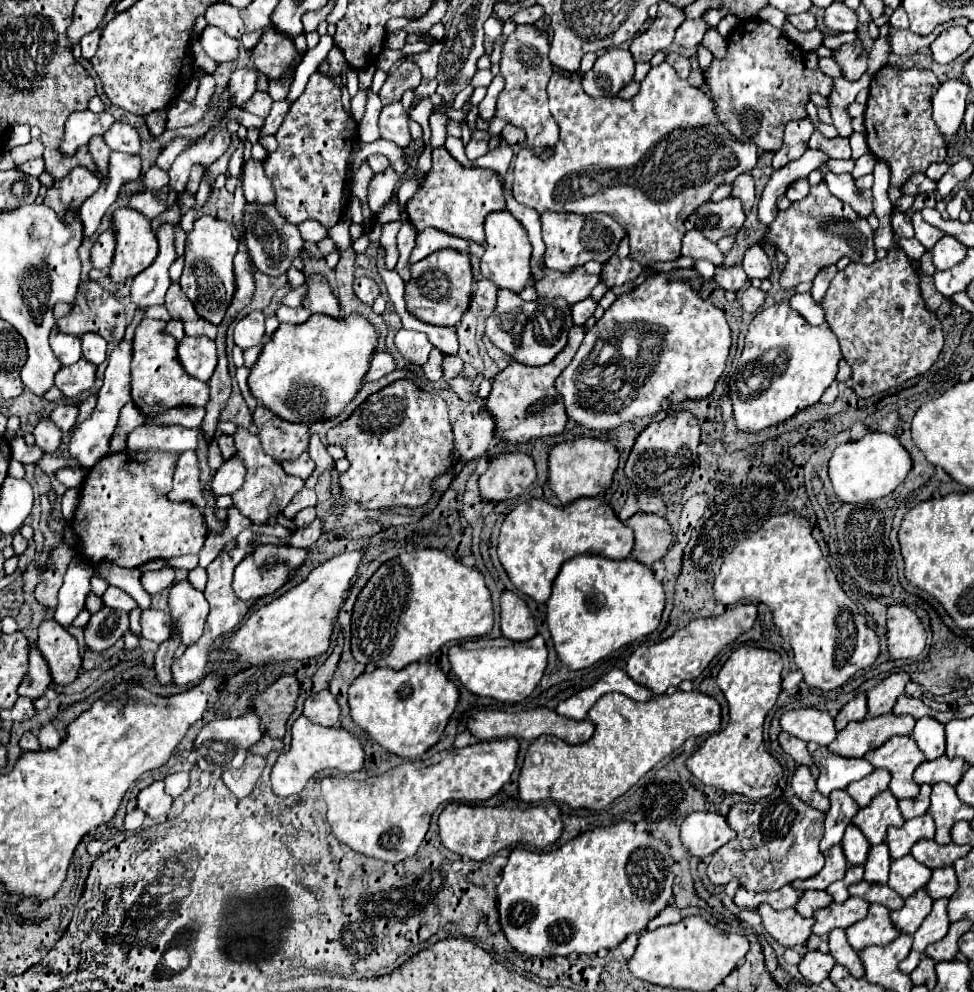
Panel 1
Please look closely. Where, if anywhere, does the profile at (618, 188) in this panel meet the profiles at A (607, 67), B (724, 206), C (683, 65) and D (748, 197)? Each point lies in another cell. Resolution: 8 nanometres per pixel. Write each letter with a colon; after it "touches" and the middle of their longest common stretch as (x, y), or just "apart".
A: touches (594, 97)
B: touches (700, 205)
C: touches (675, 70)
D: touches (739, 175)

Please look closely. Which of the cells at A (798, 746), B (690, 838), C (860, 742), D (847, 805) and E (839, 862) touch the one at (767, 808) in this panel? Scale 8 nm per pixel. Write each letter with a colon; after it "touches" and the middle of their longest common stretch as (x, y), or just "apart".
A: apart
B: touches (731, 839)
C: apart
D: touches (822, 834)
E: touches (815, 873)

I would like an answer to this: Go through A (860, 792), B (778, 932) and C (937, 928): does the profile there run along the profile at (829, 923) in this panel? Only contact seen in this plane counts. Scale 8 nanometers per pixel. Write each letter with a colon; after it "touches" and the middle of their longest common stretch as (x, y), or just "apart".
A: apart
B: touches (813, 925)
C: apart

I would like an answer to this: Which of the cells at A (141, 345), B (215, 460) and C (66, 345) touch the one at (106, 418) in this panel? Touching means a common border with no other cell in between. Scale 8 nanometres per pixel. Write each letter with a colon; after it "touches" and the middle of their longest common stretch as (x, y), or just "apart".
A: touches (130, 372)
B: apart
C: apart

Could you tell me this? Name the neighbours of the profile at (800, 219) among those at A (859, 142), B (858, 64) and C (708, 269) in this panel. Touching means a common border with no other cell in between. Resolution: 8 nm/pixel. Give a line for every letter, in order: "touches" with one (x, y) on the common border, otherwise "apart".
A: apart
B: apart
C: apart

